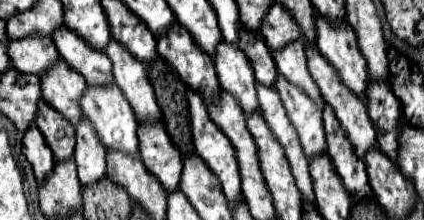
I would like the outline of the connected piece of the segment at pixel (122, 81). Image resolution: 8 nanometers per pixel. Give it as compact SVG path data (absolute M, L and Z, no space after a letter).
M111 40L107 44L105 54L113 62L115 84L123 90L137 120L143 120L143 122L159 120L161 112L157 108L157 100L153 96L153 88L145 72L145 64L133 58L131 52L125 52L125 48L117 40Z

